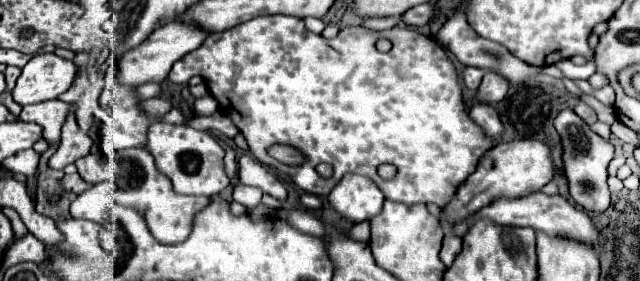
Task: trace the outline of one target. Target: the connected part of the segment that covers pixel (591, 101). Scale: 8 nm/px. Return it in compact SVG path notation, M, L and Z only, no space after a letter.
M579 95L579 99L581 99L581 101L585 101L589 107L593 107L593 109L595 109L595 113L597 113L597 119L599 119L599 121L605 121L607 125L613 125L613 121L617 119L615 109L613 109L613 107L603 105L603 103L599 103L595 97L591 97L591 95Z

